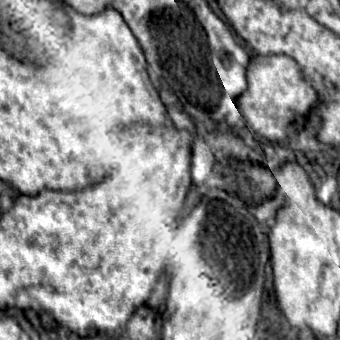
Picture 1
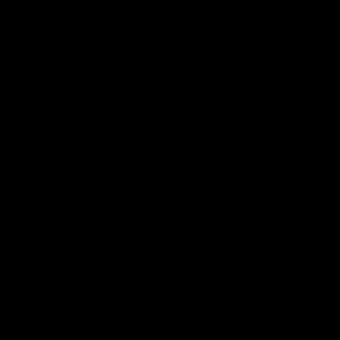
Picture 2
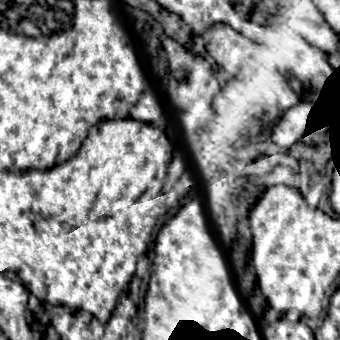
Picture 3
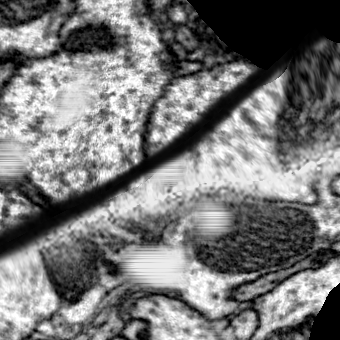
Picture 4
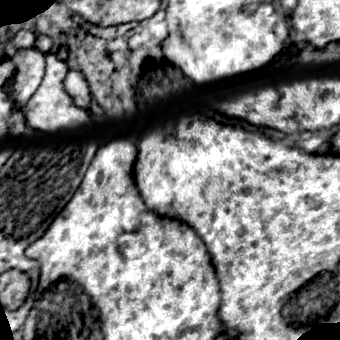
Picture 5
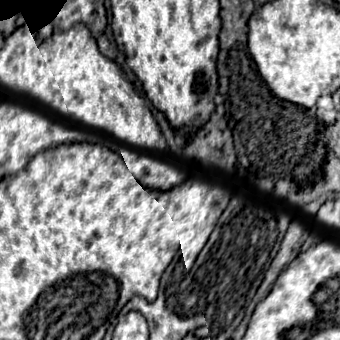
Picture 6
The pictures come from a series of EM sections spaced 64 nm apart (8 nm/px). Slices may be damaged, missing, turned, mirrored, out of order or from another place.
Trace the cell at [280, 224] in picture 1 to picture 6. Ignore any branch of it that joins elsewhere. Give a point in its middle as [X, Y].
[309, 52]

